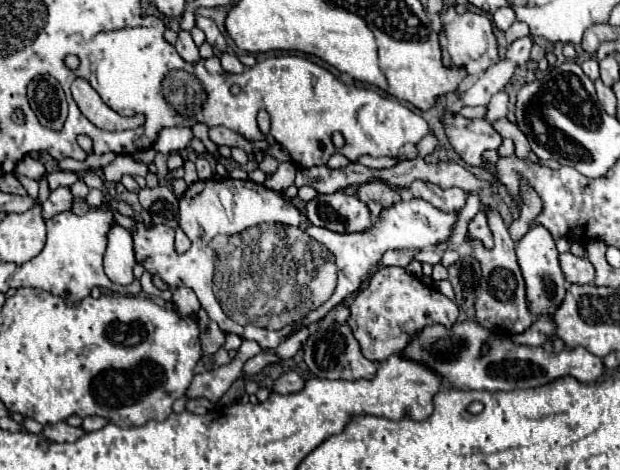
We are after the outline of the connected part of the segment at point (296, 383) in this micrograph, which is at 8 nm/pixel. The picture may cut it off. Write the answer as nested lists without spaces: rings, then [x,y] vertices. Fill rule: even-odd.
[[[286,372],[274,382],[274,392],[278,394],[296,394],[304,388],[304,380],[296,372]]]

